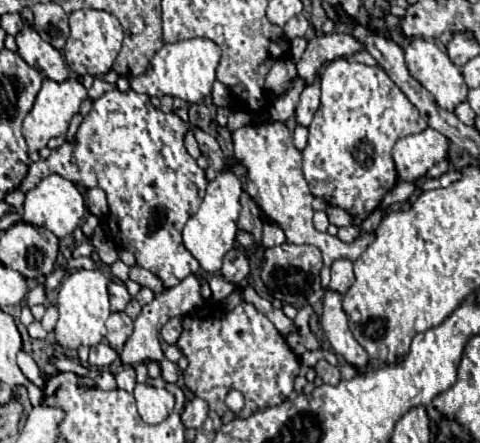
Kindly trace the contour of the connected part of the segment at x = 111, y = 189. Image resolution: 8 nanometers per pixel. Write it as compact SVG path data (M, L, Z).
M117 89L107 91L93 101L93 107L79 125L73 141L65 141L59 149L53 149L49 159L29 165L29 173L19 189L27 193L43 177L53 173L73 181L75 185L81 185L83 189L103 189L109 201L109 229L113 239L123 249L135 255L137 265L149 269L163 281L165 289L171 289L179 281L183 281L187 273L195 273L201 269L199 261L185 249L181 241L181 229L187 219L197 213L203 199L203 189L207 187L205 171L185 149L183 139L187 131L189 123L181 121L175 113L163 113L149 95L139 95L133 89L127 93L121 93Z

